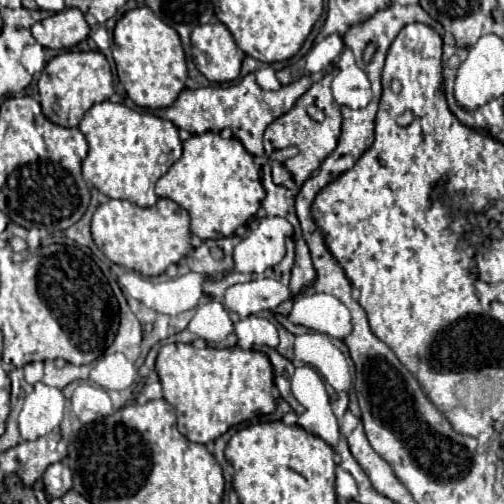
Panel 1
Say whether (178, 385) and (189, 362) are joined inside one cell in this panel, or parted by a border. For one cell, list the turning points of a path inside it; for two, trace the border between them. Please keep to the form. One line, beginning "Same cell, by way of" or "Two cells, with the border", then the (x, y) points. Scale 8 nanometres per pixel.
Same cell, by way of (186, 373)

